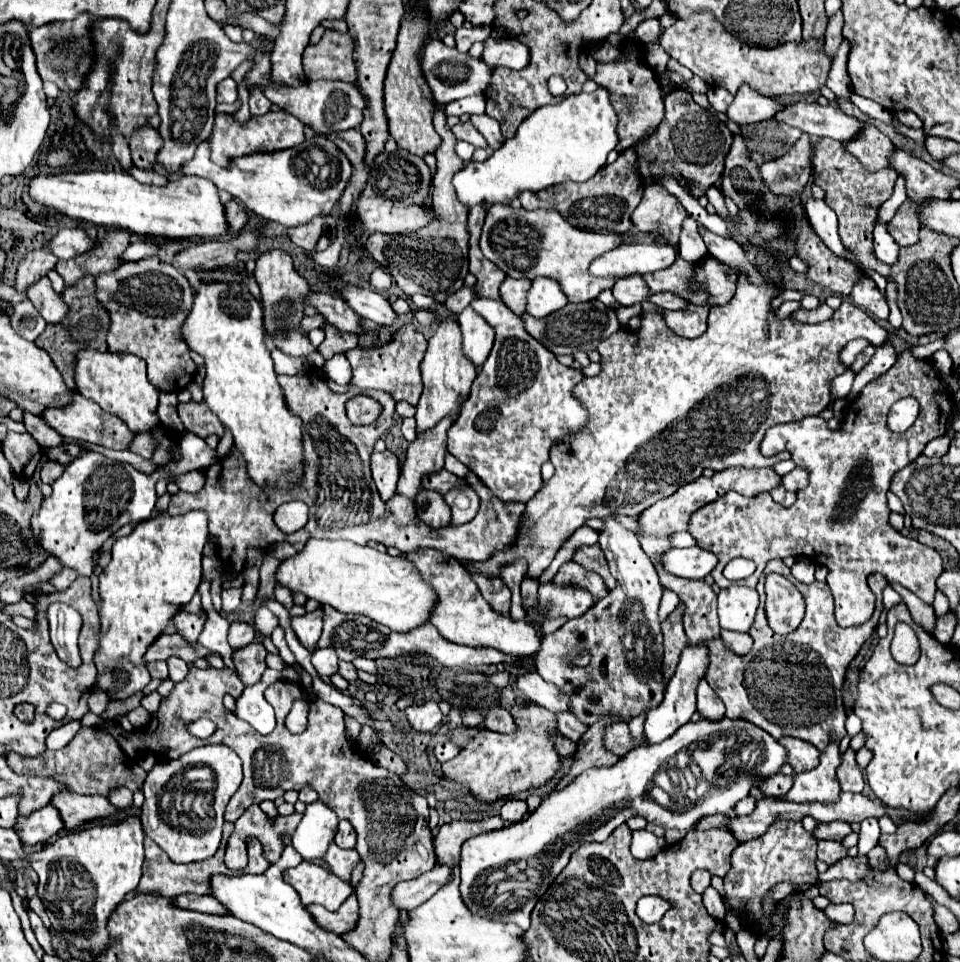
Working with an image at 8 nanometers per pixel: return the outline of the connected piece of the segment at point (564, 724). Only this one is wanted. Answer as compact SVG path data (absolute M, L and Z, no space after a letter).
M560 712L556 716L558 716L558 730L566 738L570 738L572 742L578 744L578 738L582 738L582 734L588 730L588 726L582 724L582 722L578 722L570 712Z

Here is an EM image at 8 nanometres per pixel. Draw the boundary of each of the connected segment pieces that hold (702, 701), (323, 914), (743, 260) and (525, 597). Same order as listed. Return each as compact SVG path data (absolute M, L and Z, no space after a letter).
M702 680L698 684L698 712L702 718L706 720L718 720L724 718L724 706L722 700L714 694L714 690L710 688L710 684L706 680Z
M350 896L336 912L330 912L330 910L316 906L316 904L308 906L308 912L314 916L314 920L322 928L332 930L336 934L346 934L346 932L354 930L356 922L358 922L358 902L354 896Z
M704 228L700 232L706 248L710 254L714 254L714 258L722 260L722 262L728 262L728 264L734 264L738 266L738 272L746 272L746 268L750 268L750 260L746 258L746 254L742 252L742 248L738 246L736 240L732 238L722 238L718 234L712 234L708 228Z
M525 578L520 587L523 608L536 606L538 603L538 579Z

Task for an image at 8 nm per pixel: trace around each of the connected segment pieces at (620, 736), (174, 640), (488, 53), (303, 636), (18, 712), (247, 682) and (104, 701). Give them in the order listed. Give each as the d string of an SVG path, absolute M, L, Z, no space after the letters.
M622 722L622 724L614 724L614 726L606 728L606 734L604 734L604 744L606 744L606 748L610 748L614 754L624 756L624 754L626 754L626 752L630 752L632 748L646 744L646 738L642 738L640 742L632 740L628 724L624 724L624 722Z
M178 632L176 634L162 634L154 646L148 648L146 652L146 662L156 662L156 660L168 660L170 656L178 656L182 658L184 662L192 664L194 660L198 658L206 658L210 656L212 650L204 648L202 644L190 644L184 636L180 636Z
M516 38L486 40L482 58L490 66L506 66L512 70L522 70L528 66L528 50Z
M321 607L304 616L296 616L292 620L292 630L298 636L300 644L312 654L316 648L316 642L320 638L323 628L323 610Z
M18 704L13 712L22 722L30 722L34 718L34 706L31 704Z
M248 644L234 652L234 668L244 686L254 686L266 670L266 648L262 644Z
M92 690L90 700L88 700L88 708L90 708L90 712L100 715L104 712L106 706L108 706L108 696L104 696L104 694L98 692L98 690Z

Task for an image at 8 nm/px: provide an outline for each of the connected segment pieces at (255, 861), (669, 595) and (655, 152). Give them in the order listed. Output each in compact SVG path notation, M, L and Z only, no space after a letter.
M250 838L248 840L248 866L240 870L238 874L262 874L268 870L268 866L270 862L262 858L262 844L256 838Z
M664 590L664 596L662 596L662 600L660 600L660 610L658 610L658 618L664 622L668 616L670 616L670 612L674 612L674 608L678 606L678 596L674 596L674 592L670 592L670 590Z
M674 90L668 94L664 104L666 114L658 126L658 132L644 144L638 144L636 152L648 162L660 162L686 192L700 198L710 186L714 186L716 180L720 180L724 172L724 158L732 144L732 132L726 124L722 132L722 120L714 112L696 104L684 90Z

